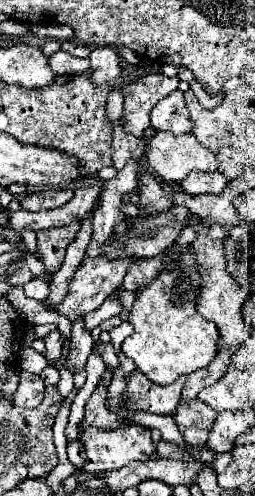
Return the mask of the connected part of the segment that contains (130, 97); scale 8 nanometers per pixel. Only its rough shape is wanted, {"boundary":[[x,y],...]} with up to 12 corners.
{"boundary":[[152,73],[124,85],[126,129],[142,137],[150,111],[178,77]]}

